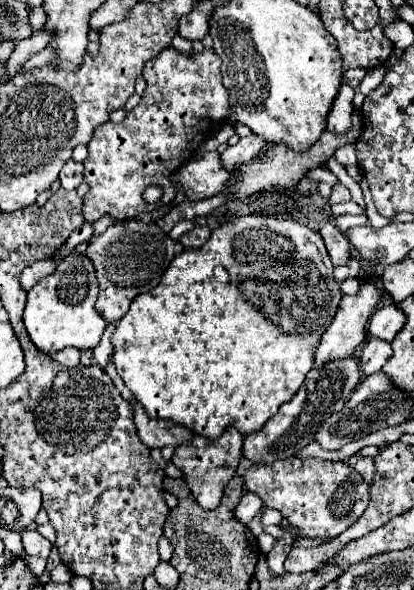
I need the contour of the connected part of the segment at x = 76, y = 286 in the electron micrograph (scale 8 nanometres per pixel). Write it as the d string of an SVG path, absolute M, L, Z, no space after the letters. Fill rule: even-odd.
M80 252L62 258L62 262L58 262L56 266L56 272L36 282L28 292L24 324L30 334L30 340L44 354L52 354L66 346L74 346L80 350L94 350L106 328L106 320L102 312L96 308L98 290L100 290L98 286L100 284L92 260L88 260Z

